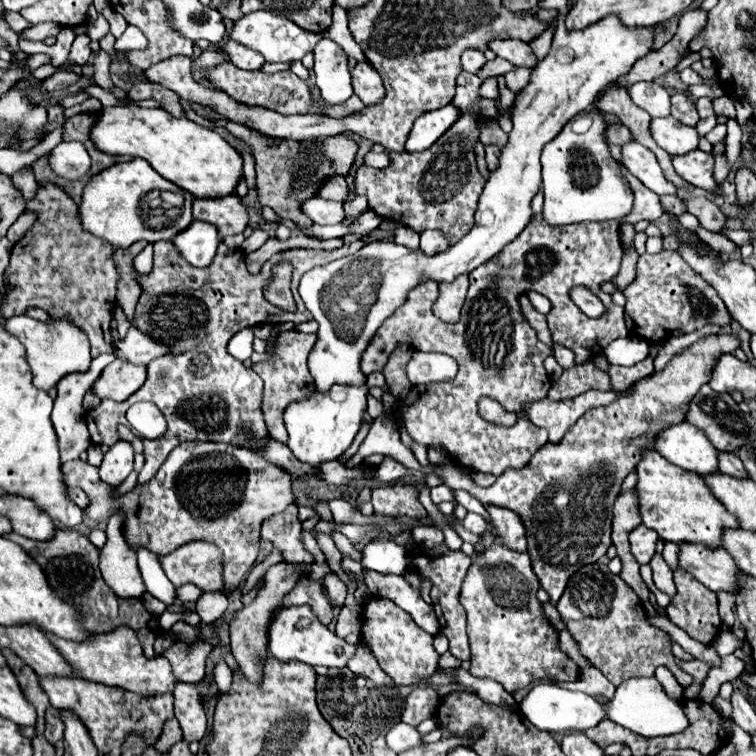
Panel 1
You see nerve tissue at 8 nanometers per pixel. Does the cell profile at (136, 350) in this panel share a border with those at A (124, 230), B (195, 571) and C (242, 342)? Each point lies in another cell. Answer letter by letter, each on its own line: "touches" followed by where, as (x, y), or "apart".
A: apart
B: apart
C: apart

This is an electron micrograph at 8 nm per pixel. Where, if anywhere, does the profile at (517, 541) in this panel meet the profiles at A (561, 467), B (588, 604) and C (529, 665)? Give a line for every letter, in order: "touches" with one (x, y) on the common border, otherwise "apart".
A: touches (516, 513)
B: apart
C: touches (511, 547)

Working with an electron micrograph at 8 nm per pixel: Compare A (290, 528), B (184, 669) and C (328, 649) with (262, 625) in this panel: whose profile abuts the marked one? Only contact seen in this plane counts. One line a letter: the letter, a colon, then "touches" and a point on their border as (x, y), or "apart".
A: touches (297, 563)
B: apart
C: touches (268, 630)

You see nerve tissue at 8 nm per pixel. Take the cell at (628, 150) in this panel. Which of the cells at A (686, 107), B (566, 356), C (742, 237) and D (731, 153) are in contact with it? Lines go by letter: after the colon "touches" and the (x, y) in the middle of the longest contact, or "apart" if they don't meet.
A: apart
B: apart
C: apart
D: apart

